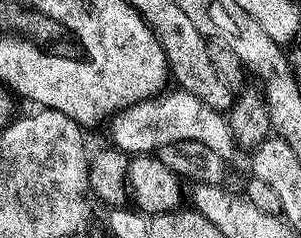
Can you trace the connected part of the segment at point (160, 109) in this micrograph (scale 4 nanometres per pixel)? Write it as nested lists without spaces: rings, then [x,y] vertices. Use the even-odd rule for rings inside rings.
[[[162,91],[146,101],[135,103],[131,107],[114,113],[109,125],[109,137],[112,148],[121,149],[130,155],[153,155],[158,149],[167,147],[167,143],[203,143],[211,147],[215,155],[226,159],[232,158],[235,142],[229,126],[229,118],[222,110],[207,107],[199,103],[195,95],[180,91]]]

